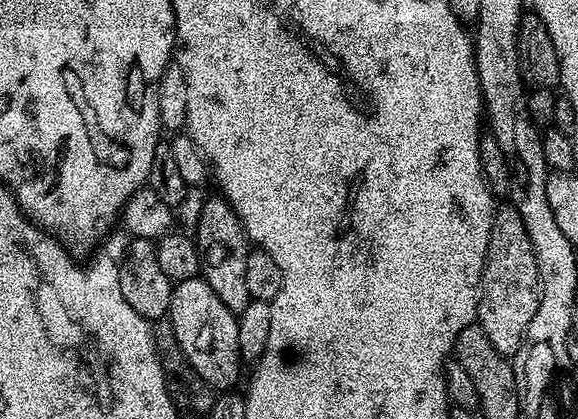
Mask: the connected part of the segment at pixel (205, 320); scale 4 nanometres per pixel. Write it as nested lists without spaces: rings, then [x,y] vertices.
[[[197,275],[185,281],[175,282],[168,317],[174,327],[180,349],[186,355],[190,367],[200,376],[200,380],[211,385],[213,390],[228,391],[240,377],[240,344],[238,343],[237,314],[232,313],[214,295],[214,291]]]

